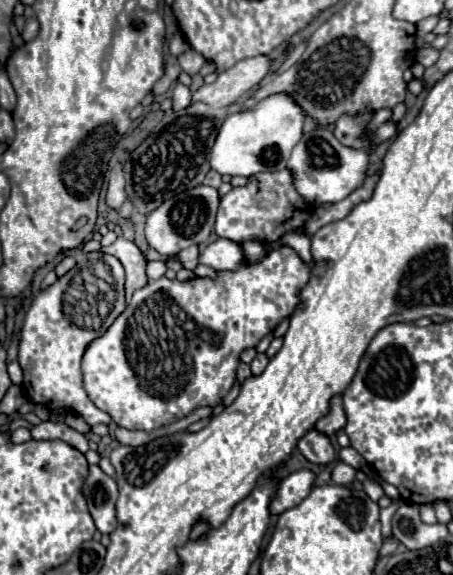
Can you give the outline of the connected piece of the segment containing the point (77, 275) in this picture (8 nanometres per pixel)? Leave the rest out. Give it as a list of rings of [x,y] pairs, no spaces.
[[[102,251],[78,253],[76,267],[58,277],[56,283],[34,297],[30,309],[26,311],[18,345],[18,363],[24,371],[24,393],[32,403],[44,405],[50,411],[72,411],[80,415],[90,427],[98,423],[112,423],[112,417],[106,411],[100,411],[88,399],[88,393],[82,385],[80,363],[88,343],[100,337],[102,331],[110,327],[110,323],[114,323],[114,319],[126,309],[124,279],[124,267],[116,257]]]

